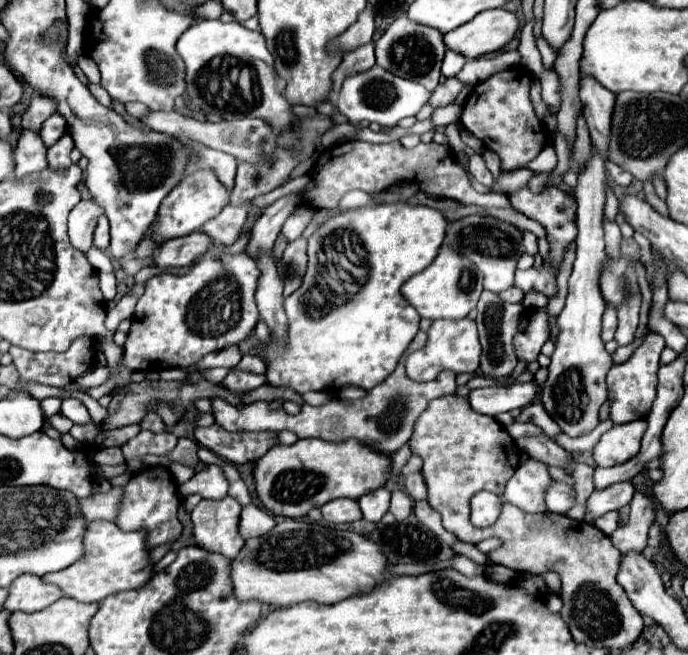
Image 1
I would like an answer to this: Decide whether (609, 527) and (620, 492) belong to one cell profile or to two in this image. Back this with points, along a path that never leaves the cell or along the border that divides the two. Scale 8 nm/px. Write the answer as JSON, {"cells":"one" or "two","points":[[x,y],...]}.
{"cells":"two","points":[[593,522],[594,520],[597,520],[598,518],[605,516],[607,513],[618,512]]}

